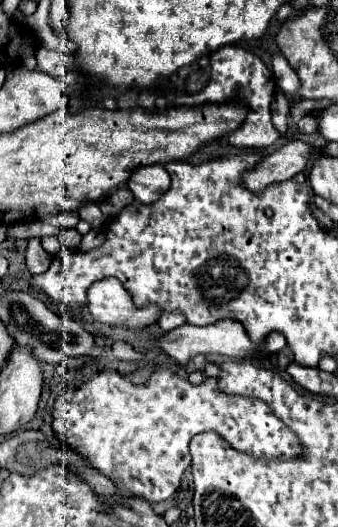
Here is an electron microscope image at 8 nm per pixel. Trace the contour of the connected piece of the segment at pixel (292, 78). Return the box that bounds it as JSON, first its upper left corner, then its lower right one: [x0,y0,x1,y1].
[271,53,299,93]

